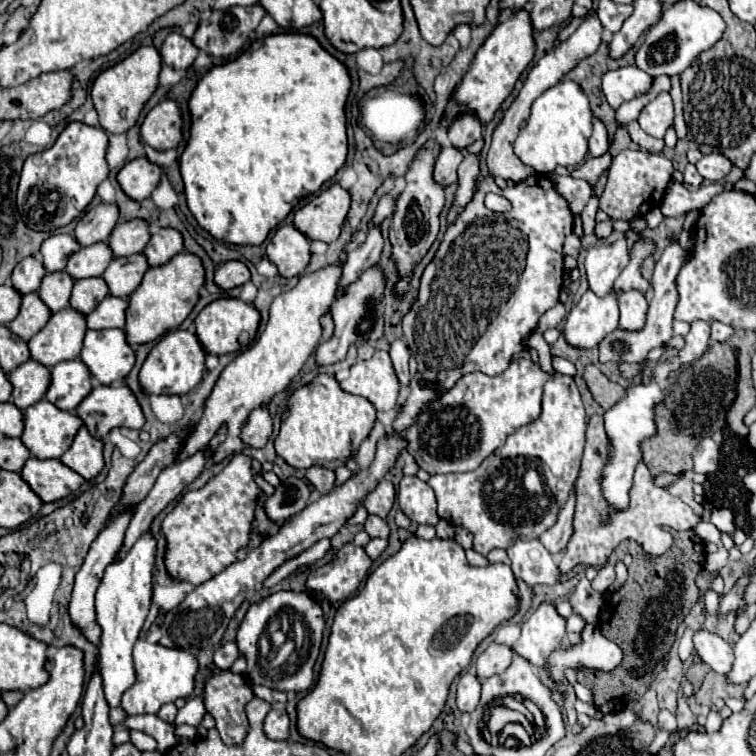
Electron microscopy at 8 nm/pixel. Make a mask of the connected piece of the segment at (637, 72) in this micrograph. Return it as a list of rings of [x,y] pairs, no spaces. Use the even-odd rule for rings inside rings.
[[[622,67],[616,71],[608,71],[602,77],[602,93],[612,109],[618,109],[624,101],[644,95],[650,89],[650,83],[654,83],[654,77],[646,75],[642,69]]]

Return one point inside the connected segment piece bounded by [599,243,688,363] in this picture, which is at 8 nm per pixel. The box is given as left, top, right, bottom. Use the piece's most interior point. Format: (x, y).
(636, 345)

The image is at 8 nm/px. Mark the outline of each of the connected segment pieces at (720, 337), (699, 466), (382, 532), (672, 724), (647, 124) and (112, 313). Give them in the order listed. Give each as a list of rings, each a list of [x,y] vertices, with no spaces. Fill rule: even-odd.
[[[718,321],[710,323],[710,327],[712,327],[712,339],[714,341],[726,341],[734,333],[734,329],[730,325],[724,325],[724,323],[718,323]]]
[[[706,437],[692,451],[694,457],[694,473],[714,473],[718,469],[718,445]]]
[[[370,515],[368,521],[364,523],[364,531],[370,535],[370,537],[382,537],[382,539],[388,539],[390,535],[390,529],[388,529],[388,523],[376,515]]]
[[[662,709],[662,711],[658,713],[658,729],[670,731],[670,733],[676,731],[676,717],[674,717],[668,709]]]
[[[662,91],[658,93],[640,113],[638,117],[638,123],[640,127],[656,137],[656,139],[662,139],[666,135],[666,131],[672,127],[674,123],[674,103],[672,103],[672,97],[670,93]]]
[[[108,295],[88,317],[86,325],[88,329],[122,329],[126,323],[126,307],[128,303],[124,299]]]

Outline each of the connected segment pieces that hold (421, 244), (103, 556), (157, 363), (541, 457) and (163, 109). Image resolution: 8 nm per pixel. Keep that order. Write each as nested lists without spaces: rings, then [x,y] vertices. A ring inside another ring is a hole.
[[[432,143],[428,147],[422,147],[418,151],[418,155],[414,157],[410,169],[406,171],[404,179],[406,179],[406,189],[400,193],[398,201],[396,201],[396,211],[392,215],[390,221],[390,243],[392,243],[392,259],[398,265],[398,273],[400,273],[400,283],[396,285],[396,291],[402,293],[408,289],[408,281],[410,281],[410,273],[412,267],[426,255],[426,251],[430,249],[432,241],[438,235],[440,229],[440,211],[444,207],[444,189],[442,185],[434,183],[434,163],[436,157],[440,153],[442,145],[440,143]]]
[[[130,505],[126,511],[120,511],[120,513],[112,513],[104,525],[104,529],[98,533],[98,537],[92,541],[90,545],[90,551],[84,559],[84,565],[82,569],[78,571],[76,575],[76,583],[74,583],[74,591],[72,591],[72,601],[70,601],[70,617],[74,621],[76,627],[80,627],[84,631],[84,635],[92,641],[92,643],[100,643],[100,627],[98,627],[98,621],[96,621],[96,611],[94,611],[94,595],[96,595],[96,589],[98,589],[98,583],[104,575],[104,569],[114,561],[114,555],[118,551],[118,547],[122,545],[124,541],[124,531],[132,519],[136,511],[136,505]]]
[[[182,329],[170,331],[148,353],[138,373],[138,383],[142,391],[148,395],[186,395],[202,381],[204,359],[206,359],[206,351],[194,333]]]
[[[556,375],[554,381],[548,381],[544,387],[544,399],[542,399],[542,415],[524,427],[520,427],[514,435],[508,437],[508,441],[494,451],[490,457],[482,461],[482,465],[468,473],[442,473],[432,475],[428,479],[428,485],[436,493],[438,503],[438,515],[442,519],[448,519],[452,525],[462,525],[468,531],[474,533],[474,551],[486,555],[490,549],[500,547],[508,549],[514,539],[532,539],[538,537],[538,533],[544,533],[552,527],[556,521],[562,503],[566,503],[570,489],[576,483],[582,451],[584,451],[584,433],[586,433],[586,413],[580,401],[578,387],[572,377],[568,375]],[[528,469],[536,469],[544,481],[544,495],[528,495],[528,491],[522,485],[522,475]]]
[[[170,99],[160,101],[142,121],[140,139],[156,151],[178,147],[182,141],[182,113]]]

